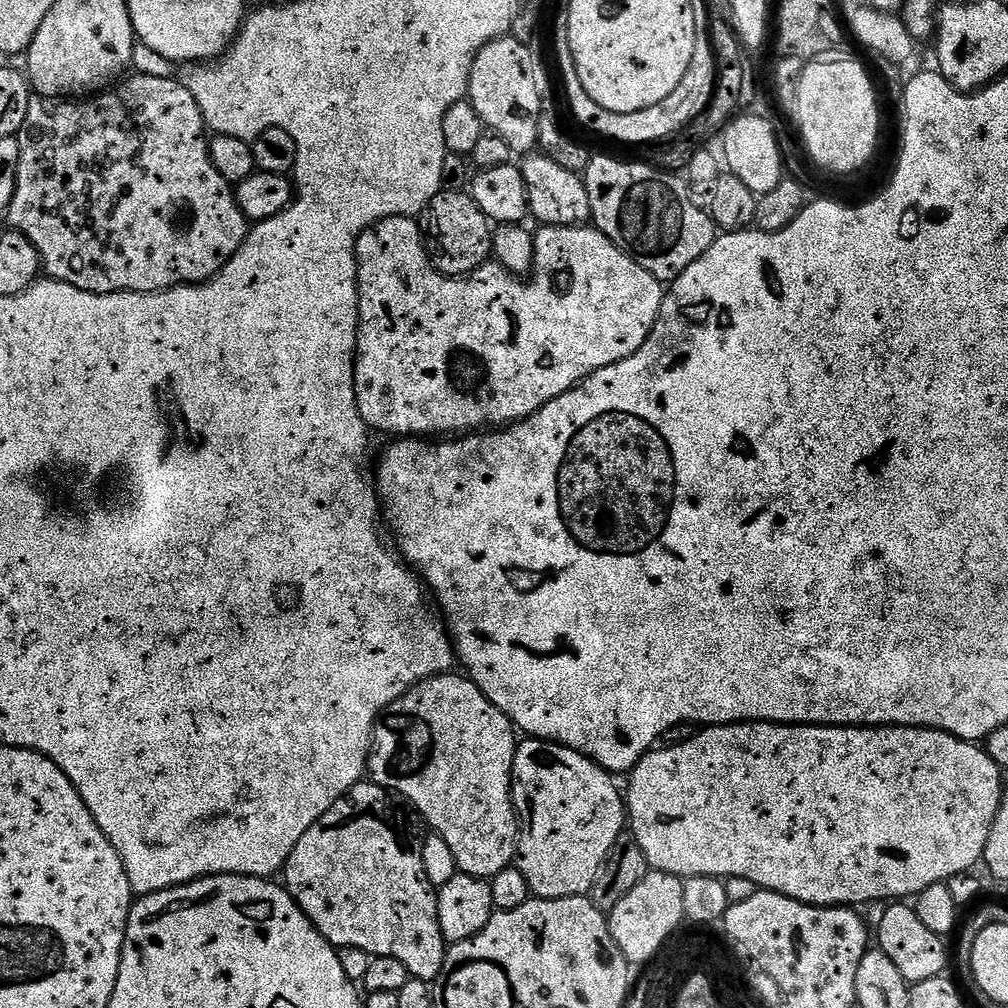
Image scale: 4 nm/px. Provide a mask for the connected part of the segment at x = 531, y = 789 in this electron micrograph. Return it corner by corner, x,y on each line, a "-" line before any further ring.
528,738
517,747
514,766
512,767
512,805
516,808
516,815
519,820
514,864
515,867
519,868
522,878
526,878
529,893
533,897
542,900
557,900
558,898
570,898
571,896
588,896
591,893
592,884
604,868
604,863
614,846
614,842
618,842
618,838
626,828
626,800
621,789
619,792
616,789
615,782
612,780
615,779
605,772
603,768
598,767
593,760
578,754
574,750
564,748
560,744
551,744
548,740

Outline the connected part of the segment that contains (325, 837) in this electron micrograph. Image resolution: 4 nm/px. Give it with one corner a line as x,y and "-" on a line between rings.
371,782
355,784
345,796
338,798
338,802
334,802
334,806
326,814
322,814
322,818
318,818
318,822
314,822
314,826
310,826
310,830
306,830
306,834
302,834
302,838
298,838
298,846
294,846
290,858
284,863
282,884
295,898
296,905
310,918
312,925
337,949
356,947
358,950
368,953
372,958
389,956
402,962
409,977
420,982
425,982
424,980
432,982
435,981
444,965
446,941
438,922
437,889
433,888
432,883
426,878
426,870
422,866
424,842
419,827
421,828
421,825
418,823
413,809
399,796
389,792
387,788
379,788
377,784

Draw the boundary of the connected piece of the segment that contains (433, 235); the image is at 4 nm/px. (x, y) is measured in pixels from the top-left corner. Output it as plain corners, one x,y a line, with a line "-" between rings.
441,191
429,203
419,221
420,231
426,237
426,251
432,267
441,276
459,278
489,263
492,256
493,225
467,191

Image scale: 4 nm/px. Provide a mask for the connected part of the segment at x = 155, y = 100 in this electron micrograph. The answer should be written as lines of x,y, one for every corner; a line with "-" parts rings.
132,74
111,90
105,90
91,98
80,98
75,102
37,95
29,99
26,122
22,122
18,133
18,186
14,190
14,202
10,202
6,219
9,229
23,234
38,250
43,271
51,279
61,280
78,290
97,292
103,296
111,292
165,292
167,288
178,288
181,284
202,284
212,279
217,272
224,269
224,263
248,237
250,221
238,206
233,185
228,184
226,178
222,178
222,174
218,174
218,170
214,170
212,165
208,153
209,137
204,136
206,125
202,110
198,102
194,102
194,94
190,94
187,83
180,81
179,84
172,79
171,75

